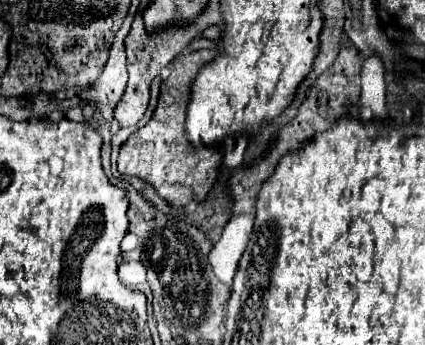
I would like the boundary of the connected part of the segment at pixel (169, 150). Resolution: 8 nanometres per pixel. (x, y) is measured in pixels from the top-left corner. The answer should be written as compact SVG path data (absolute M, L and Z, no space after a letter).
M200 49L192 53L180 53L178 59L172 61L172 71L160 85L158 107L152 119L122 143L118 155L118 173L134 175L150 183L158 195L176 209L182 209L190 203L202 203L220 175L220 147L194 149L184 135L184 113L190 97L190 83L198 75L200 67L204 67L204 63L208 63L212 57L214 49Z

